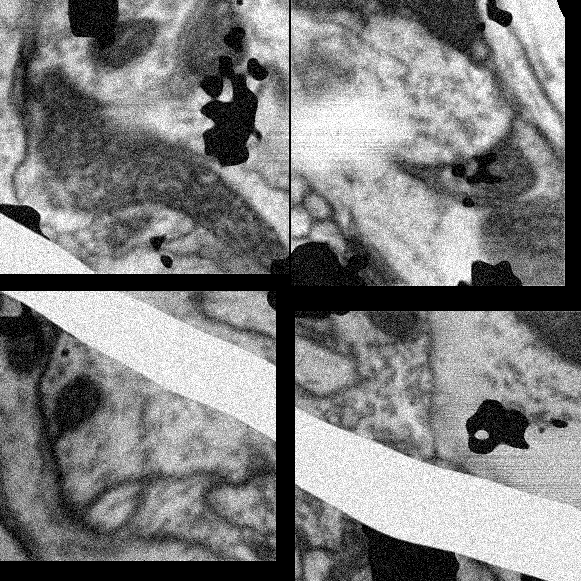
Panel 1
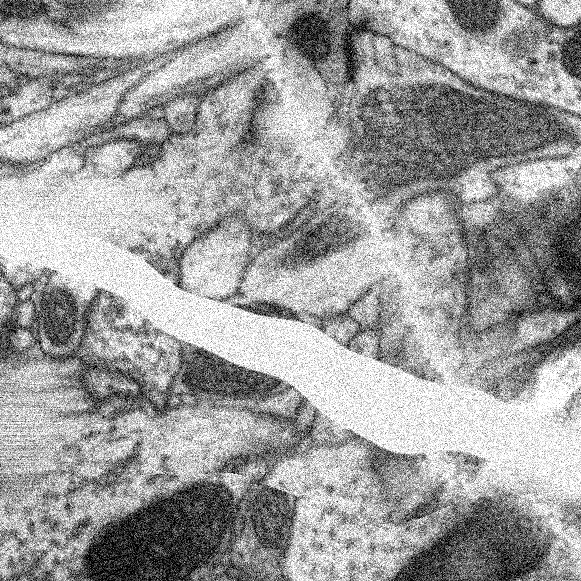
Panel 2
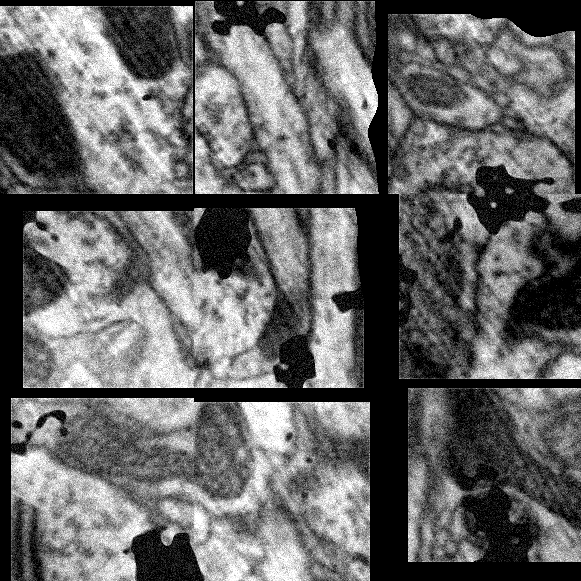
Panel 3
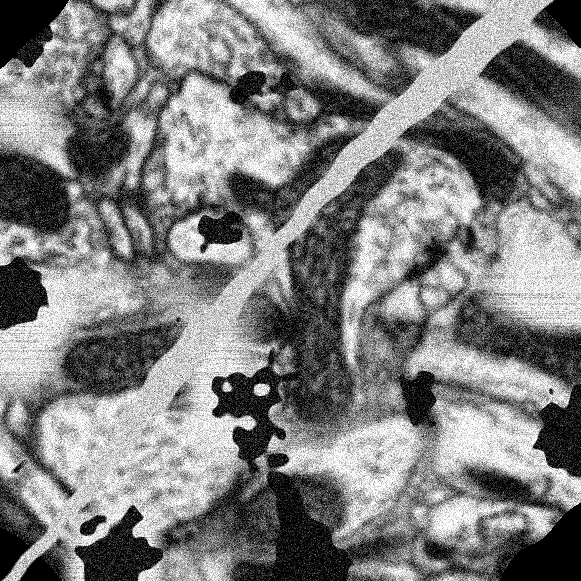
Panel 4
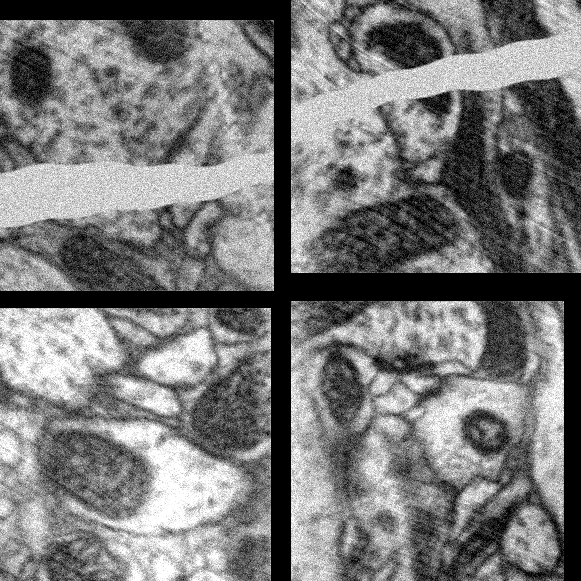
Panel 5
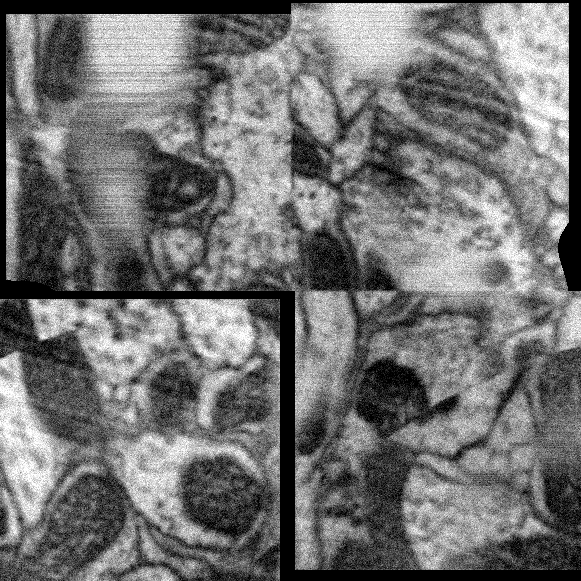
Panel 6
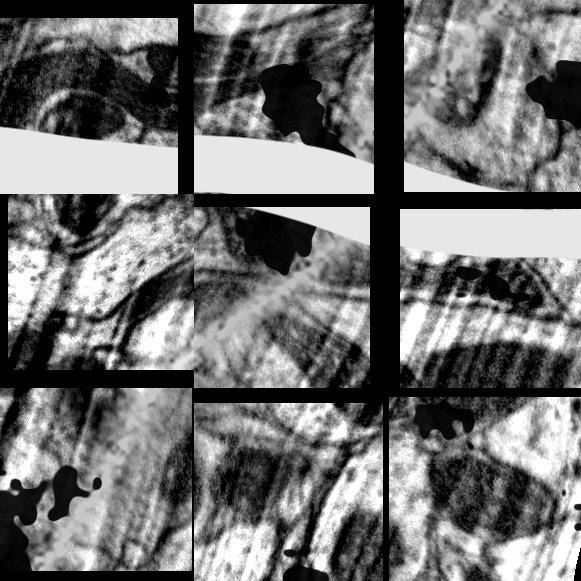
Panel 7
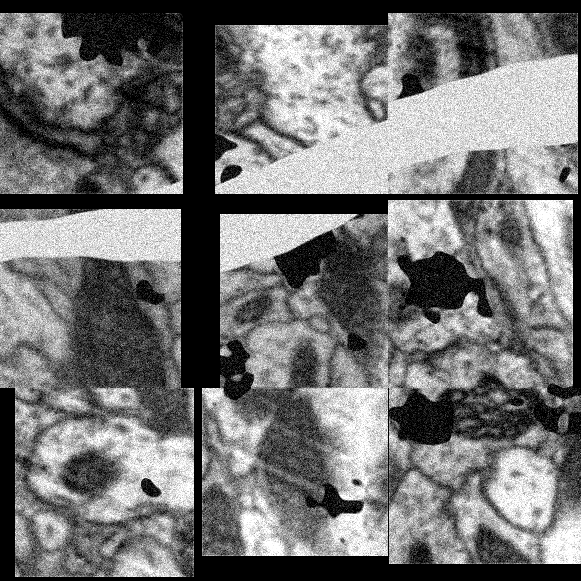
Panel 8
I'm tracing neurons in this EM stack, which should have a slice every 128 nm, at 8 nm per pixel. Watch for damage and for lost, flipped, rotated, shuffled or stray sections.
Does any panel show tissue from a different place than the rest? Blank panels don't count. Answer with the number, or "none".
none

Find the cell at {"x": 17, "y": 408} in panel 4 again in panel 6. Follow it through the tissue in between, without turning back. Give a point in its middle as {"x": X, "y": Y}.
{"x": 558, "y": 226}

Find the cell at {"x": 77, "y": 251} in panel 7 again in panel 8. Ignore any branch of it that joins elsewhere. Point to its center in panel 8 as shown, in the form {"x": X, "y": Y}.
{"x": 375, "y": 107}

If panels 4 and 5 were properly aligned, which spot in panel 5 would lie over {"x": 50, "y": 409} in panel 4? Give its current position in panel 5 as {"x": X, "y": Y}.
{"x": 30, "y": 266}

